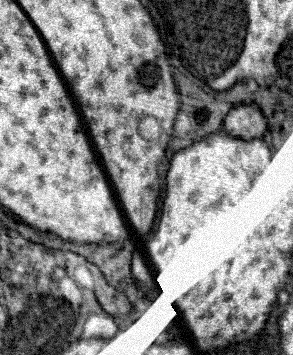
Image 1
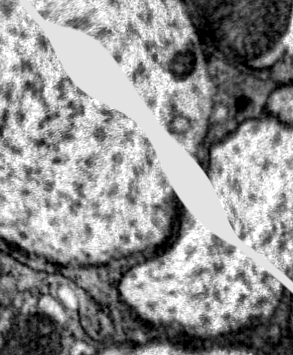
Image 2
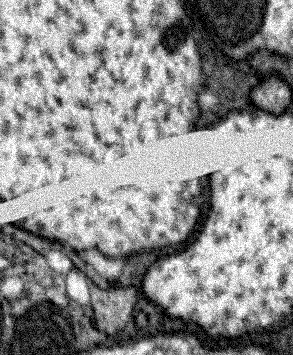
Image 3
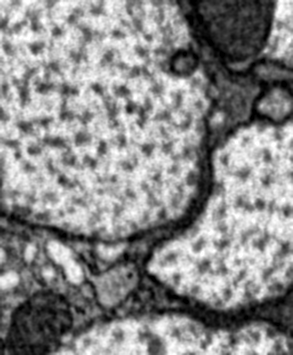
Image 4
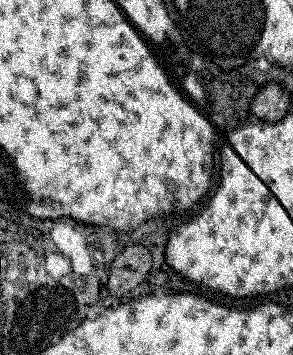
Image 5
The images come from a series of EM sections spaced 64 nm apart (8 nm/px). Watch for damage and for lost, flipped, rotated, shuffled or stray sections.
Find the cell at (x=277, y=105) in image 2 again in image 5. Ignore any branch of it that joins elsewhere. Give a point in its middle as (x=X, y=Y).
(x=271, y=106)

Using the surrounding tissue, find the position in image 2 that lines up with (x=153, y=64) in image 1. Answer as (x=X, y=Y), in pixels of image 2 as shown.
(x=184, y=58)

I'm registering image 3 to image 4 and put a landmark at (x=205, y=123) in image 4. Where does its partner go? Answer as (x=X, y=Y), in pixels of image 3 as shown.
(x=200, y=100)

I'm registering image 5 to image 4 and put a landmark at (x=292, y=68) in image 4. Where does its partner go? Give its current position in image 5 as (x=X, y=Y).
(x=287, y=73)

